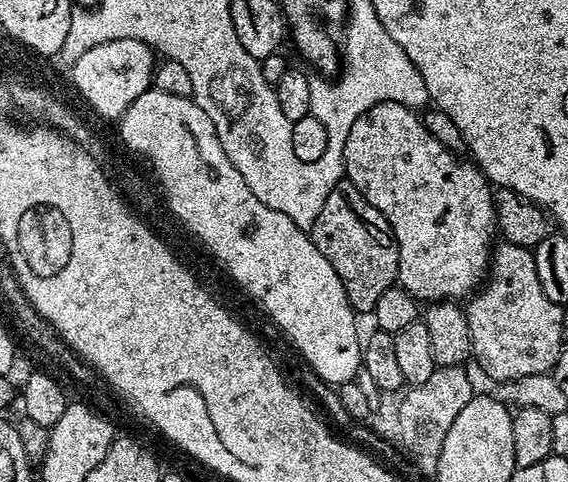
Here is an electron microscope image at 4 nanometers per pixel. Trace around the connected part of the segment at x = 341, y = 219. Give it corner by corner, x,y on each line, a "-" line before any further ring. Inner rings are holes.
340,181
329,197
325,197
325,205
321,205
321,213
315,215
309,234
321,257
325,257
325,261
333,265
333,273
341,277
349,305
357,313
374,312
381,293
396,286
399,278
399,247
389,221
365,201
352,183

